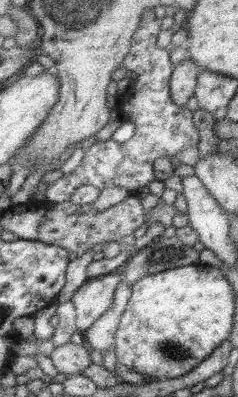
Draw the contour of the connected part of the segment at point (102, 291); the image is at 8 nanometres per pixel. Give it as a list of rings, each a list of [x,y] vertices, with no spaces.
[[[118,272],[87,278],[74,292],[73,302],[76,326],[80,333],[89,326],[111,305],[115,288],[120,282]]]

